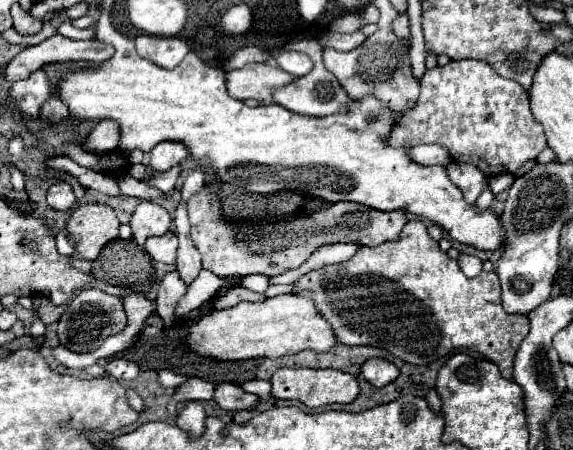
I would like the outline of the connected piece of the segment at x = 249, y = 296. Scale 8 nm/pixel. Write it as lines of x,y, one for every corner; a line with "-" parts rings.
228,288
226,294
222,296
214,296
210,300
210,306
214,306
216,310
218,308
230,308
230,306
236,306
238,302
242,300
248,300
248,302
262,302
264,300
264,294
256,294
256,292
250,292
246,288

